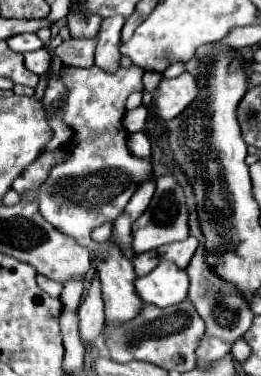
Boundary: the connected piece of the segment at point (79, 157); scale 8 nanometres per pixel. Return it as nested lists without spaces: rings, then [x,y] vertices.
[[[135,64],[129,68],[119,66],[115,72],[105,72],[99,66],[63,68],[65,100],[61,114],[63,122],[71,126],[73,138],[67,144],[67,156],[49,170],[47,180],[39,188],[23,192],[21,200],[35,200],[43,218],[81,246],[89,246],[93,228],[113,222],[123,212],[135,188],[147,176],[153,176],[151,160],[137,158],[127,150],[129,132],[123,128],[127,96],[143,90],[143,74],[145,70]]]

